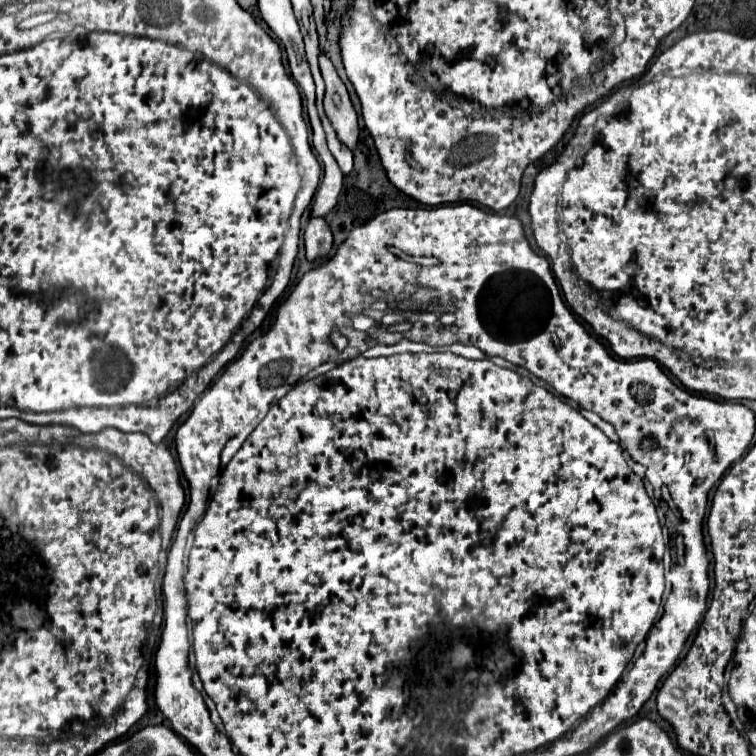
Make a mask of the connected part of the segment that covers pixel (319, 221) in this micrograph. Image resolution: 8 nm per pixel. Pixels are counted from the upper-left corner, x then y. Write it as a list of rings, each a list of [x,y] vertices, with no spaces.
[[[311,217],[309,225],[305,227],[303,237],[305,237],[305,251],[307,251],[309,261],[325,257],[331,251],[333,235],[331,235],[331,229],[323,217]]]

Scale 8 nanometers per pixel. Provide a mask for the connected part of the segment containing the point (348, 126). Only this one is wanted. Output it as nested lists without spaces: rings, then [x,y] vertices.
[[[325,53],[319,55],[319,67],[325,79],[325,87],[327,87],[325,89],[325,113],[331,125],[335,125],[339,139],[351,149],[355,149],[357,137],[359,137],[359,125],[357,125],[357,113],[349,99],[347,87],[337,75],[331,59]]]

